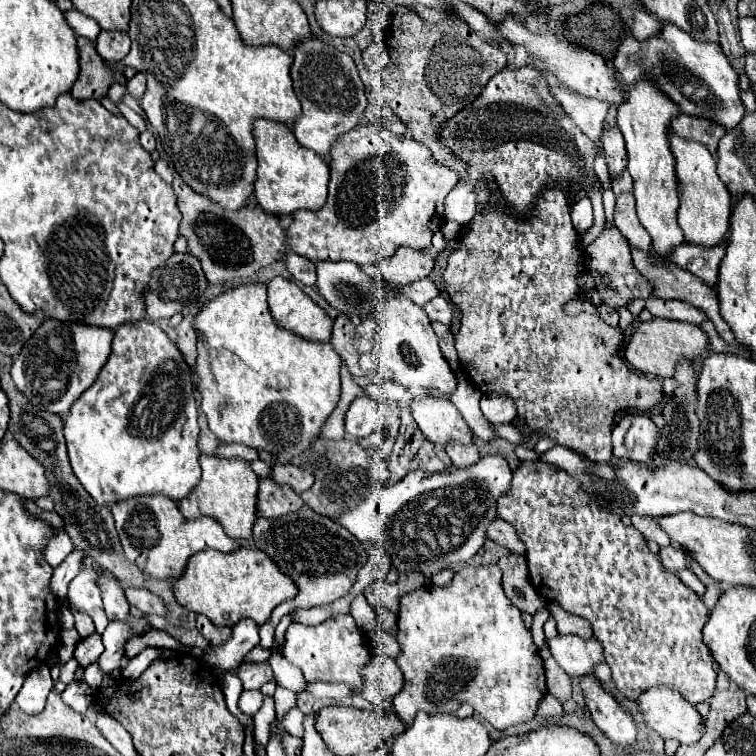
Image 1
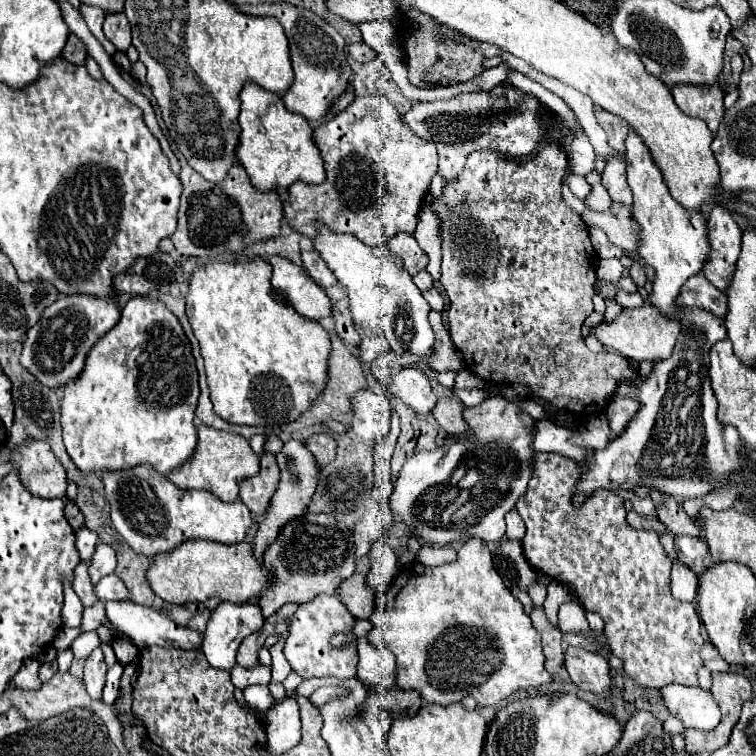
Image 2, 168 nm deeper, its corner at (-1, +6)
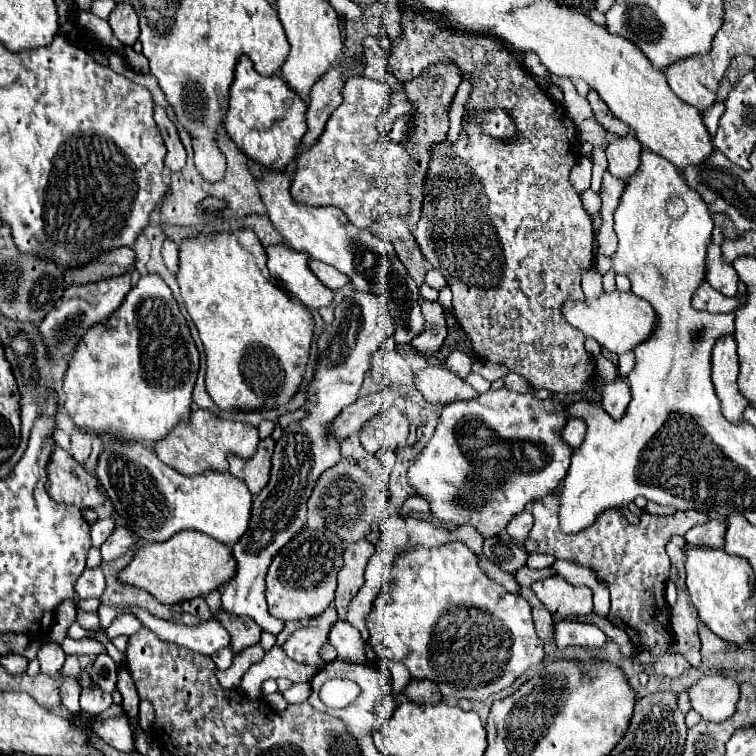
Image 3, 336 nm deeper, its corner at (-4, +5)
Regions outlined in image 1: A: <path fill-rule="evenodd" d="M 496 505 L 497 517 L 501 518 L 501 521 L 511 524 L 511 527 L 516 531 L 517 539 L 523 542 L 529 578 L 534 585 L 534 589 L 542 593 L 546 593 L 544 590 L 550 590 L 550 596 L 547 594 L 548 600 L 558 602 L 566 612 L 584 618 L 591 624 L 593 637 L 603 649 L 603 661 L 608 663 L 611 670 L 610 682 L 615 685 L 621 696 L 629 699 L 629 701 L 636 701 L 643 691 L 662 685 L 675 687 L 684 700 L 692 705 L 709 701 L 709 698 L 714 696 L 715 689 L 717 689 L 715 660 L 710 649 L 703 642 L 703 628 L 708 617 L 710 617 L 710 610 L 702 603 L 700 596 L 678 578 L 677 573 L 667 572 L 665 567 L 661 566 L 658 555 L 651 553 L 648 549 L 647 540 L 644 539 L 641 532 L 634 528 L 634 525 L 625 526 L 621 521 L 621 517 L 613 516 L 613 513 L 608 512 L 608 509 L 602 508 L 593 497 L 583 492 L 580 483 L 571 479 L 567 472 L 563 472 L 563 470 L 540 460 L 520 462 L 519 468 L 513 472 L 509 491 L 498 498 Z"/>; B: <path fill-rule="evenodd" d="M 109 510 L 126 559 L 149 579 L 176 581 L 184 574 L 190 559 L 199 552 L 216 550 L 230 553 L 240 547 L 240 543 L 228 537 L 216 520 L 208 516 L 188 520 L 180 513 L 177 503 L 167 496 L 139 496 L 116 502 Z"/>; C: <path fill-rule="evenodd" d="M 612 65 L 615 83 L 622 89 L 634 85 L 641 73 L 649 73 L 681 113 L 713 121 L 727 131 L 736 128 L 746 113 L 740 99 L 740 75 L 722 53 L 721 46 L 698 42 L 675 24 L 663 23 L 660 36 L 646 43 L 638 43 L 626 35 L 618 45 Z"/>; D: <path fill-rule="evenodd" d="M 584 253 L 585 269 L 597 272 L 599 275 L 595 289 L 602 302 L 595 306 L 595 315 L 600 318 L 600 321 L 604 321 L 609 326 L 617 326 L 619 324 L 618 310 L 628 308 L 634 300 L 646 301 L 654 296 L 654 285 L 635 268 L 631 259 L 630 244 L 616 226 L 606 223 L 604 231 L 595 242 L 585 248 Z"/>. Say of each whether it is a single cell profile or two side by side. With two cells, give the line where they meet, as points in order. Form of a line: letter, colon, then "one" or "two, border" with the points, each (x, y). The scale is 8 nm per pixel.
A: one
B: one
C: one
D: one

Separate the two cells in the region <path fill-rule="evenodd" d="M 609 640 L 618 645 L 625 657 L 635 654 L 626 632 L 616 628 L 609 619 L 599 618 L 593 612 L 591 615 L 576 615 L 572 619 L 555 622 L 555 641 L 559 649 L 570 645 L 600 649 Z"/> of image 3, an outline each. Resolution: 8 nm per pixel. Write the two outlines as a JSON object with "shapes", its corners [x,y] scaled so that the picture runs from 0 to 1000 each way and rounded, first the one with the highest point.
{"shapes":[[[[784,810],[782,813],[762,813],[757,819],[765,824],[782,824],[782,827],[792,829],[807,848],[817,853],[820,862],[823,866],[827,866],[827,869],[837,868],[840,865],[839,860],[835,857],[833,847],[829,844],[828,836],[815,831],[806,819],[792,817],[792,815]]],[[[758,819],[734,823],[734,848],[739,858],[746,856],[779,856],[794,858],[806,848],[802,839],[782,824],[765,824]]]]}

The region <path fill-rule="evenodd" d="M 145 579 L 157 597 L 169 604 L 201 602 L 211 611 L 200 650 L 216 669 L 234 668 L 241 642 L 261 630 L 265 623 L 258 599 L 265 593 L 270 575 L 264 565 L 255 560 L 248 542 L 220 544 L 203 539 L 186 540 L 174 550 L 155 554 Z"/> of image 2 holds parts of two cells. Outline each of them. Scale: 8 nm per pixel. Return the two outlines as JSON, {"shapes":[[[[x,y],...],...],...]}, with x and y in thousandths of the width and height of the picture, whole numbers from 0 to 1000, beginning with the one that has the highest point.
{"shapes":[[[[253,713],[239,717],[221,731],[205,733],[194,750],[192,766],[208,790],[224,799],[266,796],[280,808],[296,795],[321,799],[335,790],[345,791],[357,761],[349,747],[343,747],[337,741],[328,717],[291,720],[279,714]]],[[[335,790],[328,796],[321,799],[296,795],[291,802],[284,803],[284,807],[278,810],[278,817],[274,823],[269,853],[265,860],[269,860],[270,869],[274,870],[278,881],[286,885],[302,886],[311,882],[315,857],[319,849],[323,848],[329,839],[336,839],[345,833],[351,824],[347,807],[341,802],[341,791]]]]}

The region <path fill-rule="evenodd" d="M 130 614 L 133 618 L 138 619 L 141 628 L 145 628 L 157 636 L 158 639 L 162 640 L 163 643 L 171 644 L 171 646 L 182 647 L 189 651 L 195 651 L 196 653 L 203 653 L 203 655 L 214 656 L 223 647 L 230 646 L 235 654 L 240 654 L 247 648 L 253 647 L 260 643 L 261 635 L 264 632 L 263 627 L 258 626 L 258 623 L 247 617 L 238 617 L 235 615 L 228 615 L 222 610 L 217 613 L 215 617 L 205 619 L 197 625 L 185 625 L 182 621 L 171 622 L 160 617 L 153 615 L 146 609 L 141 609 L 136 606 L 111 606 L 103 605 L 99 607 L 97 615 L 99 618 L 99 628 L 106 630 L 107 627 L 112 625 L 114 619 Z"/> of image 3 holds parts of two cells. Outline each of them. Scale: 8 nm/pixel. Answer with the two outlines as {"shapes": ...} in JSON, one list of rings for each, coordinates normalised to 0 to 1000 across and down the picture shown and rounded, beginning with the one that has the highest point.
{"shapes":[[[[134,799],[134,803],[131,803],[128,810],[131,831],[134,833],[140,833],[142,829],[148,827],[151,819],[165,812],[172,812],[176,817],[183,819],[187,831],[204,836],[208,844],[214,847],[216,851],[226,852],[226,854],[241,856],[242,858],[258,861],[259,864],[269,864],[269,866],[283,868],[287,861],[295,858],[295,856],[303,854],[304,851],[302,833],[294,828],[294,824],[291,824],[287,815],[271,819],[271,821],[266,821],[261,827],[245,827],[241,825],[241,821],[226,823],[212,819],[212,816],[198,811],[198,808],[180,802],[147,802]]],[[[294,807],[287,812],[294,828],[302,833],[304,840],[303,854],[311,865],[317,865],[327,857],[344,851],[349,832],[341,828],[341,824],[327,816],[302,813]]]]}

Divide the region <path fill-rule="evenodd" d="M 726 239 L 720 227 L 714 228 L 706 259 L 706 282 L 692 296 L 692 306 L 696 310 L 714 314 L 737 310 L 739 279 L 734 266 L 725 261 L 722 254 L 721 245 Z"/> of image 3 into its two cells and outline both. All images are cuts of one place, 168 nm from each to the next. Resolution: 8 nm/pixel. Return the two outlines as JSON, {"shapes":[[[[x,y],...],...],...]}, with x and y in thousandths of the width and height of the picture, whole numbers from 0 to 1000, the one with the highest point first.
{"shapes":[[[[955,303],[943,304],[938,339],[934,343],[934,373],[960,393],[976,390],[976,365],[971,352],[959,345],[954,324],[960,319]]],[[[937,373],[929,374],[915,392],[915,405],[921,410],[944,415],[963,415],[975,410],[976,393],[960,393],[939,378]]]]}

